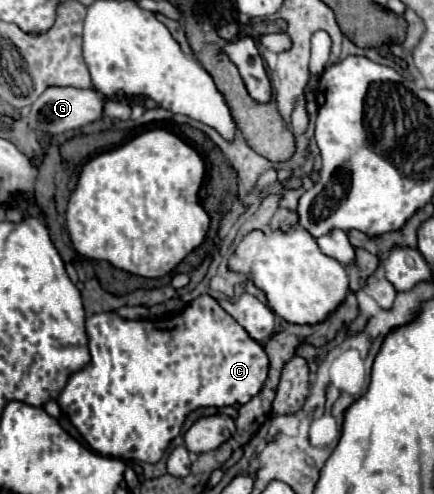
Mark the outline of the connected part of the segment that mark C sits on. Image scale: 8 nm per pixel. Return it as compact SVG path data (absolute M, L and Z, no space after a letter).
M199 296L195 298L193 302L189 302L189 306L173 316L173 328L167 326L167 324L161 324L161 322L151 322L151 320L123 320L121 316L117 316L115 312L103 312L103 314L93 314L85 320L85 330L87 330L87 336L89 336L89 354L91 354L91 360L85 368L81 368L79 372L71 374L67 386L63 388L61 396L57 398L61 410L71 418L73 426L81 432L81 436L87 440L87 444L103 454L103 456L113 456L113 458L121 458L121 460L143 460L143 462L157 462L169 442L181 432L181 424L185 420L185 416L189 412L193 412L195 408L201 408L201 406L217 406L217 408L223 408L223 406L243 406L245 402L249 402L251 396L257 396L263 388L263 382L267 378L267 370L269 370L269 358L265 354L265 350L253 340L249 338L249 334L211 298L211 296Z

